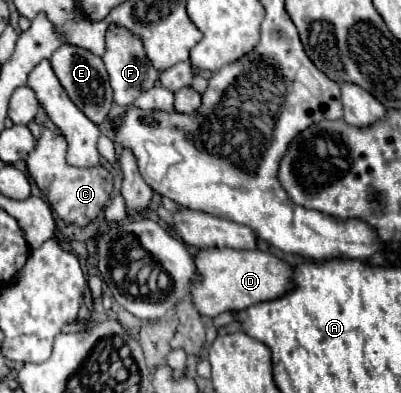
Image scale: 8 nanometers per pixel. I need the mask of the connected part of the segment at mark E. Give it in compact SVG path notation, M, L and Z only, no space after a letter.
M64 42L56 54L52 54L50 58L52 68L60 80L60 84L64 86L64 90L68 92L70 100L94 122L94 124L102 124L108 118L110 106L112 106L112 88L108 82L108 72L104 68L104 62L100 56L92 54L90 50L84 50L80 46L72 46L68 42Z

